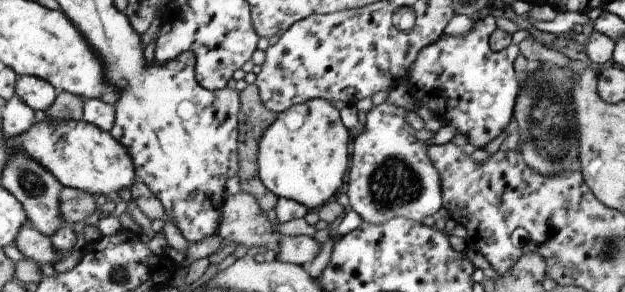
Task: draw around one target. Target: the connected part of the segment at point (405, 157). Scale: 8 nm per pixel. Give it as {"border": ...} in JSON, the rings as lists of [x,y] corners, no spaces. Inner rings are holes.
{"border":[[[389,102],[367,112],[365,130],[355,139],[354,159],[348,180],[349,202],[363,221],[384,223],[395,217],[419,222],[441,208],[441,178],[427,156],[427,146],[415,140],[414,129],[405,122],[406,110]]]}

